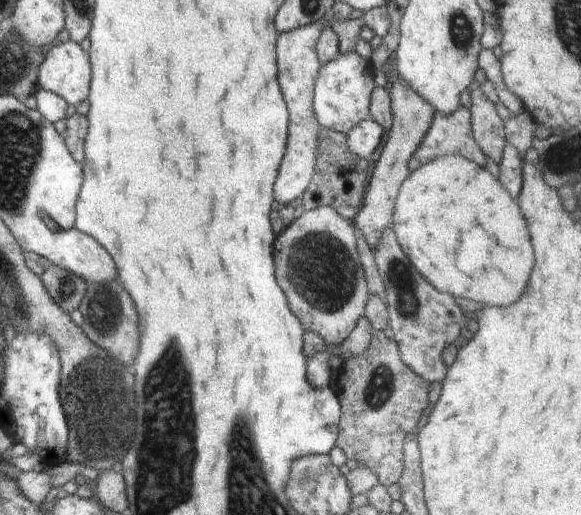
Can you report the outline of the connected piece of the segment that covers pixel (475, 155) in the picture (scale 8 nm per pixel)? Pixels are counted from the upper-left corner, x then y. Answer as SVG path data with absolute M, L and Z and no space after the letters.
M460 105L458 110L448 115L438 112L434 113L430 128L428 128L428 132L424 135L413 157L409 160L408 168L410 172L414 172L414 170L420 168L423 164L442 155L460 155L461 157L469 158L478 166L485 166L486 155L480 150L480 146L476 144L473 136L471 112L469 108Z

